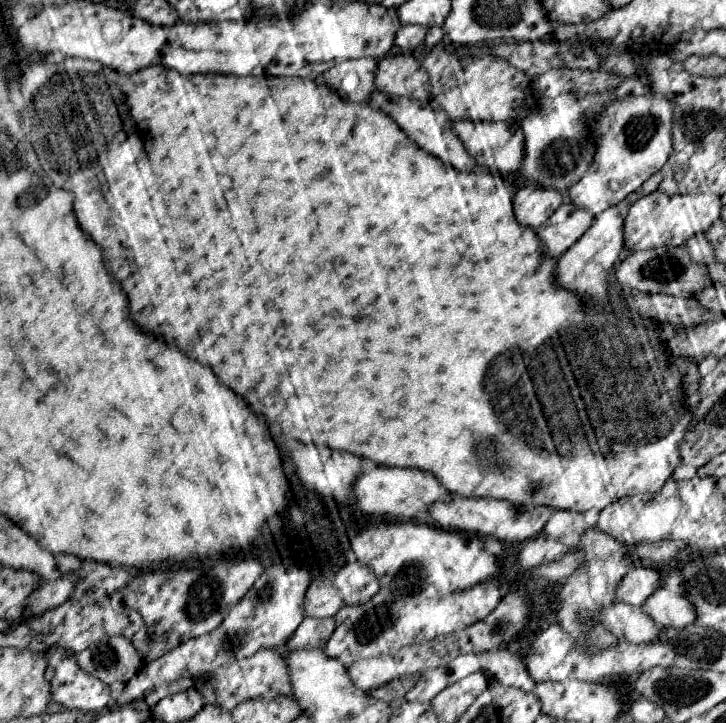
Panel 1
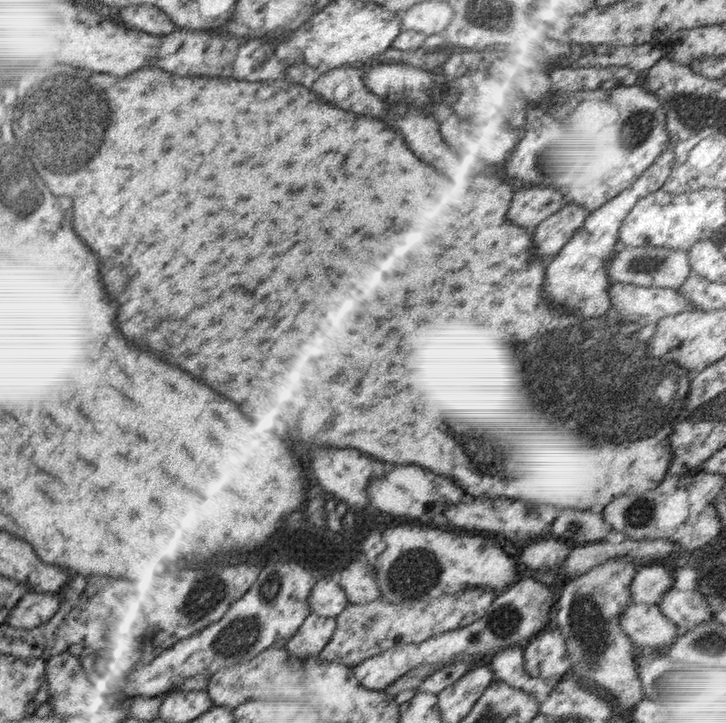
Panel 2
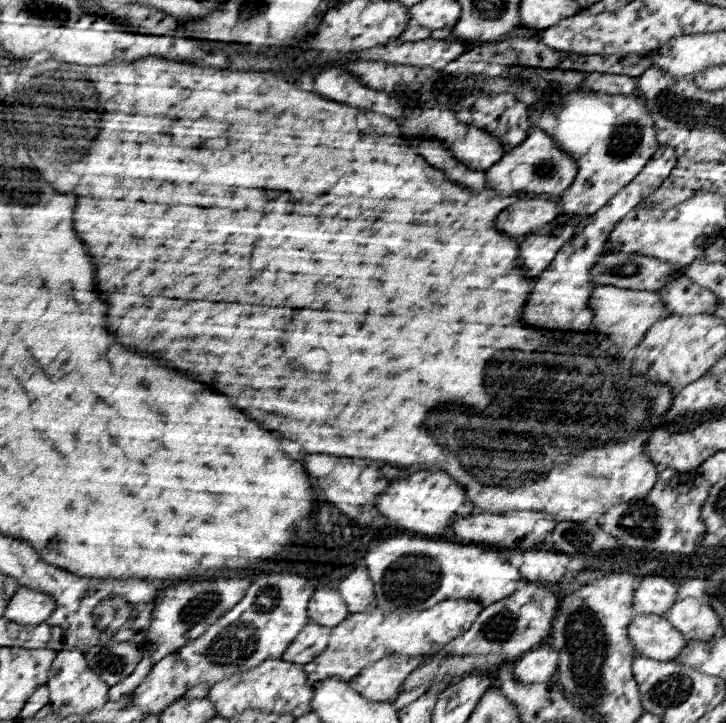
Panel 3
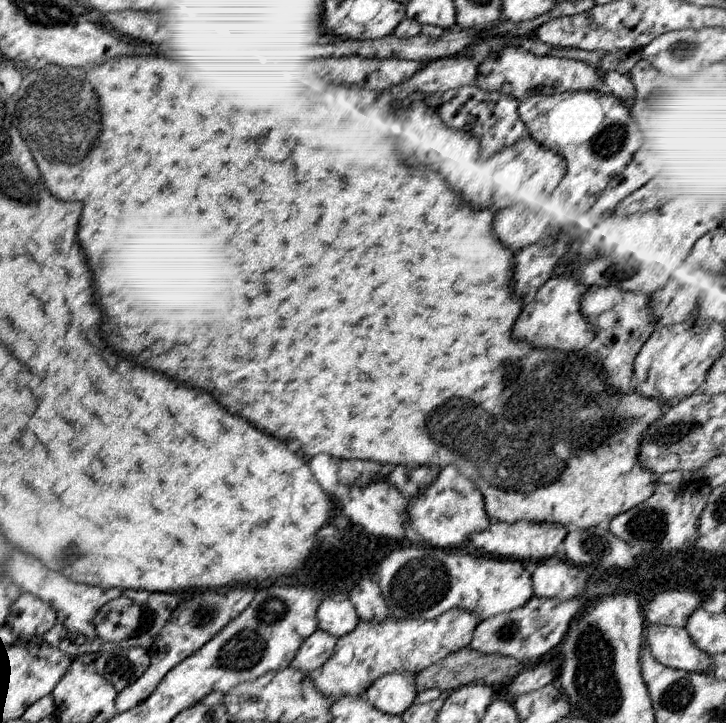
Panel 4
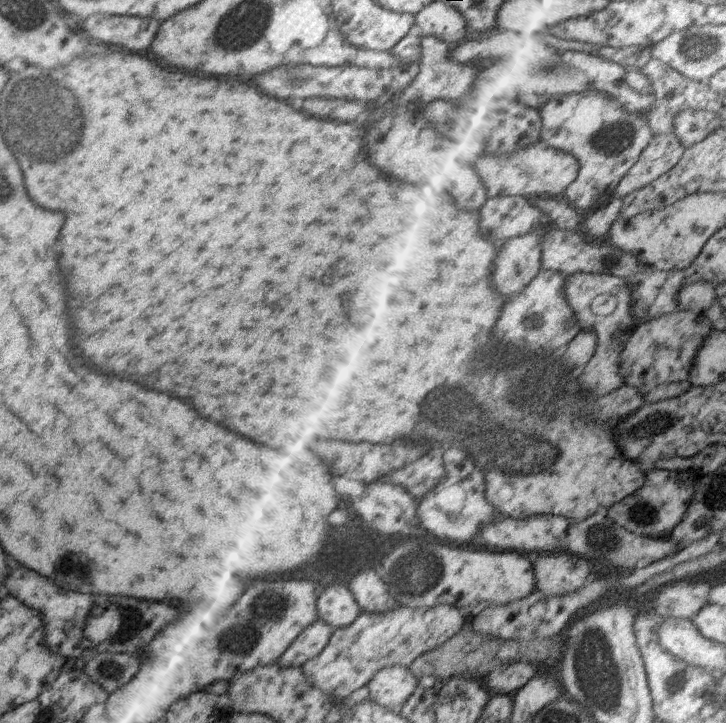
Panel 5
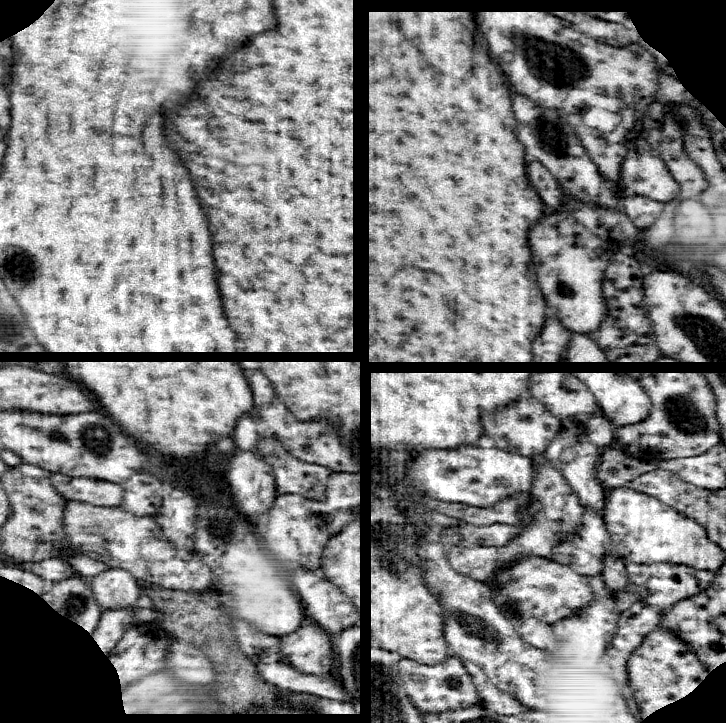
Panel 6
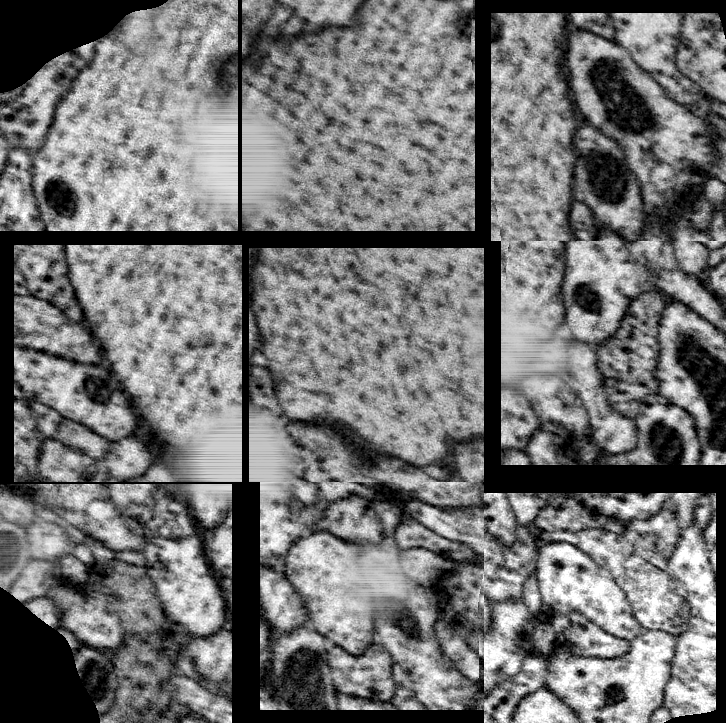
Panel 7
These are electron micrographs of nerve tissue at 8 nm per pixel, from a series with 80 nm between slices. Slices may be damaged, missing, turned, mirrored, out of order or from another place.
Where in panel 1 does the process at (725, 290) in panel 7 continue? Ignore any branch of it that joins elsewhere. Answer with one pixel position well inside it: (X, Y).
(430, 10)

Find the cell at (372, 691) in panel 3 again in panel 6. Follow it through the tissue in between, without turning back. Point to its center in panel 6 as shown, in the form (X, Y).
(114, 589)

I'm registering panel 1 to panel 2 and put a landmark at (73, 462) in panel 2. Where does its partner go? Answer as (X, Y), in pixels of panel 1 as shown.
(76, 456)

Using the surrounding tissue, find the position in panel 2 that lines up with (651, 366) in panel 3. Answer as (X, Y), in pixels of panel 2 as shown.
(654, 360)

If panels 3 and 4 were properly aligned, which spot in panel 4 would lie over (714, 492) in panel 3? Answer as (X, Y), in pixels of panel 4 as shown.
(722, 497)

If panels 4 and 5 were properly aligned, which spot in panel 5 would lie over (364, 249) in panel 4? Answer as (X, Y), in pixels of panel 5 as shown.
(351, 252)

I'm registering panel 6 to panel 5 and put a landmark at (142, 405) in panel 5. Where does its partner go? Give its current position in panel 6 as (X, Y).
(189, 207)

